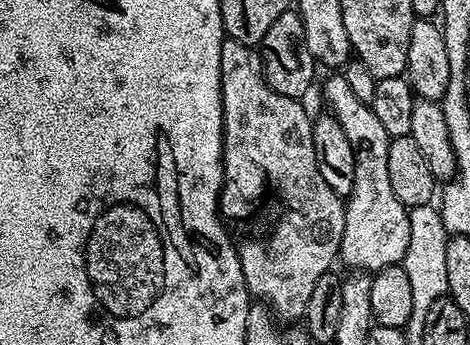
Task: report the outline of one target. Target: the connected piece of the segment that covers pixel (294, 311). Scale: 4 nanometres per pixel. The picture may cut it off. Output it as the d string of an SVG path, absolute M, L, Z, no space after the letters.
M231 39L224 40L222 63L220 64L220 90L222 91L222 111L224 112L224 182L220 188L220 216L226 222L227 228L234 234L236 254L242 263L242 275L248 284L249 294L267 305L281 322L296 323L303 318L306 303L310 303L314 283L318 283L318 279L322 279L322 275L329 273L335 266L332 264L337 264L344 230L346 201L334 191L330 191L326 179L322 179L322 174L318 171L318 163L314 159L314 139L312 138L313 118L308 117L307 111L300 106L301 102L297 98L278 95L278 91L269 87L264 78L260 54L253 46Z

